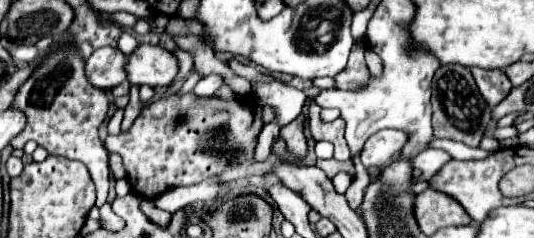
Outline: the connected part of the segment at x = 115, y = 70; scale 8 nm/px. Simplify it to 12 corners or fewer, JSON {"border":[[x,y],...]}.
{"border":[[105,46],[87,58],[93,86],[111,90],[125,80],[127,56]]}

